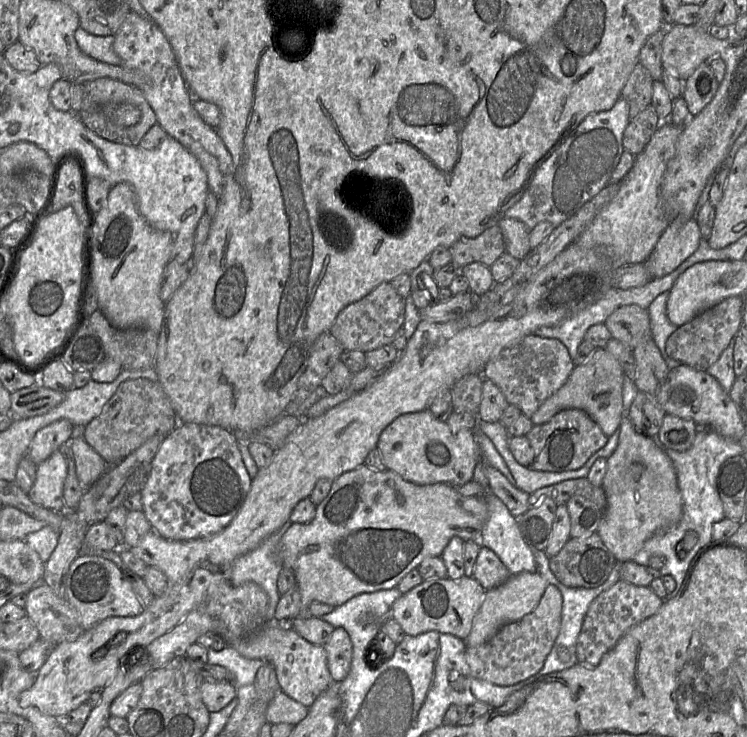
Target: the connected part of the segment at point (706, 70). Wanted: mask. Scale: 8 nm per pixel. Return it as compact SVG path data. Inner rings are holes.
M708 62L701 63L684 81L682 98L692 116L698 115L713 99L719 83Z

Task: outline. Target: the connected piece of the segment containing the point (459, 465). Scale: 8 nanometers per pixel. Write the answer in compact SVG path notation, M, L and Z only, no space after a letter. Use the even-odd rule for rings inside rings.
M428 409L402 414L395 418L381 432L376 448L386 470L395 472L405 481L417 485L463 485L472 480L474 469L481 459L481 450L473 430L461 428L459 431L452 431L445 422L437 420Z

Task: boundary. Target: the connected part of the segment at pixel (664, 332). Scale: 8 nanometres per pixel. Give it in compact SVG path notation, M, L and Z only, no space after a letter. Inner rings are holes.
M662 293L657 296L650 306L647 308L650 318L651 335L660 350L661 355L667 360L668 365L671 367L671 359L667 357L665 346L666 341L671 334L679 327L671 323L667 316L668 293Z

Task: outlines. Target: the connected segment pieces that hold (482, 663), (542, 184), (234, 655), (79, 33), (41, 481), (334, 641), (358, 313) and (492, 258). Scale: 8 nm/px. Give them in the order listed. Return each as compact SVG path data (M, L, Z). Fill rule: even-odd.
M548 584L537 606L521 619L504 625L487 642L477 647L467 647L465 657L474 677L498 686L509 686L537 674L544 665L558 636L562 595Z
M621 98L610 110L587 116L536 169L522 198L504 217L520 220L531 230L542 221L557 227L573 216L608 186L624 152L623 133L629 122L629 105Z
M226 645L219 652L211 648L207 650L207 663L226 668L236 687L254 684L257 670L264 664L262 660L243 657L231 645Z
M78 27L75 31L75 40L80 50L87 56L110 65L122 65L121 59L113 50L115 36L96 36Z
M56 450L46 460L36 465L36 478L27 493L30 500L44 508L62 512L63 488L68 474L64 454Z
M335 628L323 647L332 682L342 682L348 675L352 662L352 642L348 633L343 628Z
M384 282L362 299L340 311L330 333L341 344L344 351L369 352L392 343L403 325L404 313L404 298L397 294L390 282Z
M498 225L491 226L474 238L460 239L449 247L452 261L458 267L472 262L490 267L505 252L502 231Z

